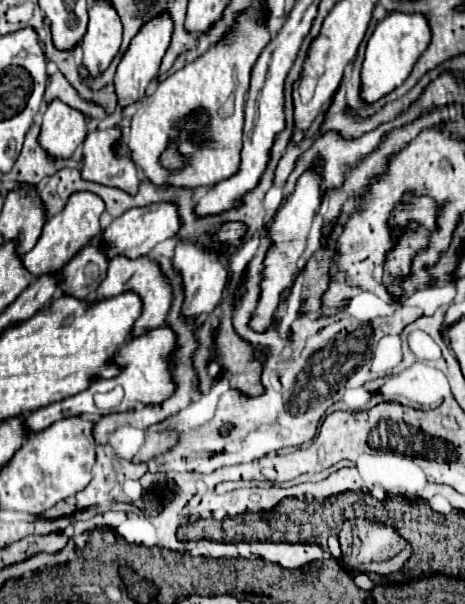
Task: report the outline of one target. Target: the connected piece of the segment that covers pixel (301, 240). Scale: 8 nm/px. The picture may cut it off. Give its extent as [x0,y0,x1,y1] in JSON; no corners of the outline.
[250,173,322,331]

